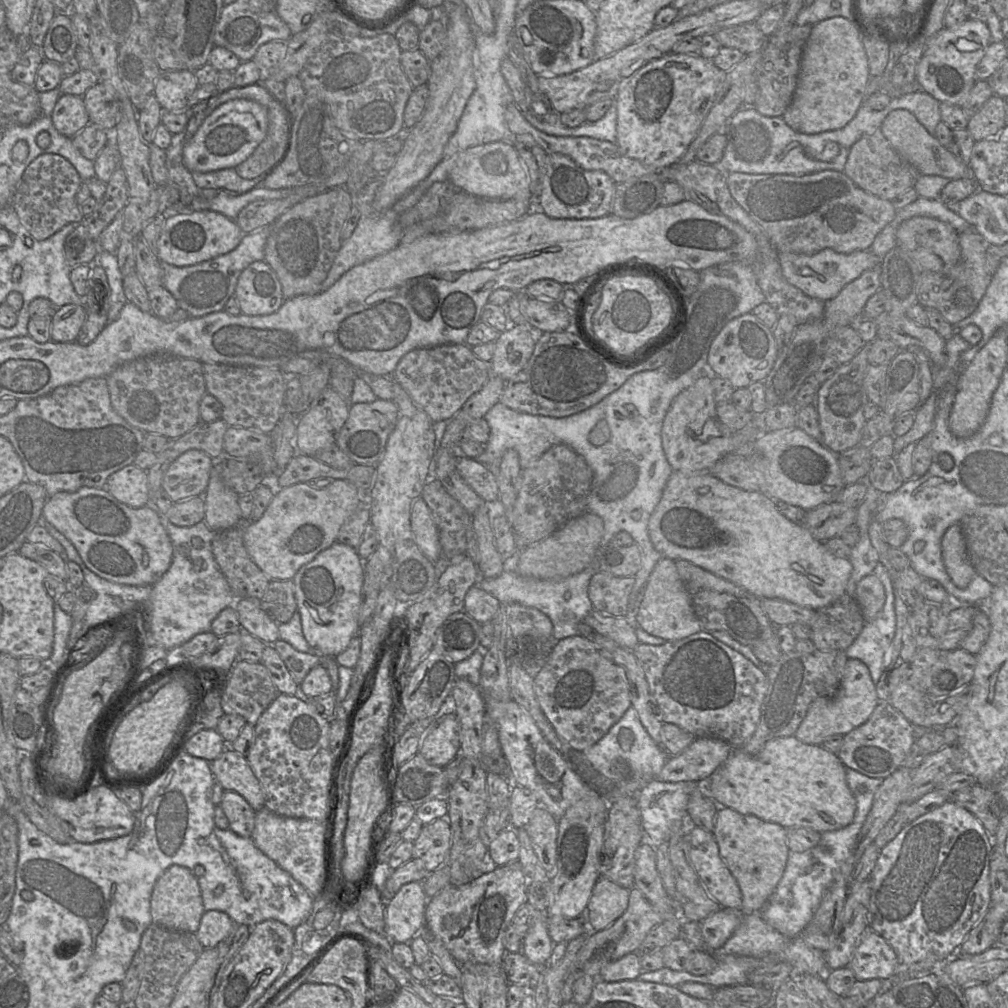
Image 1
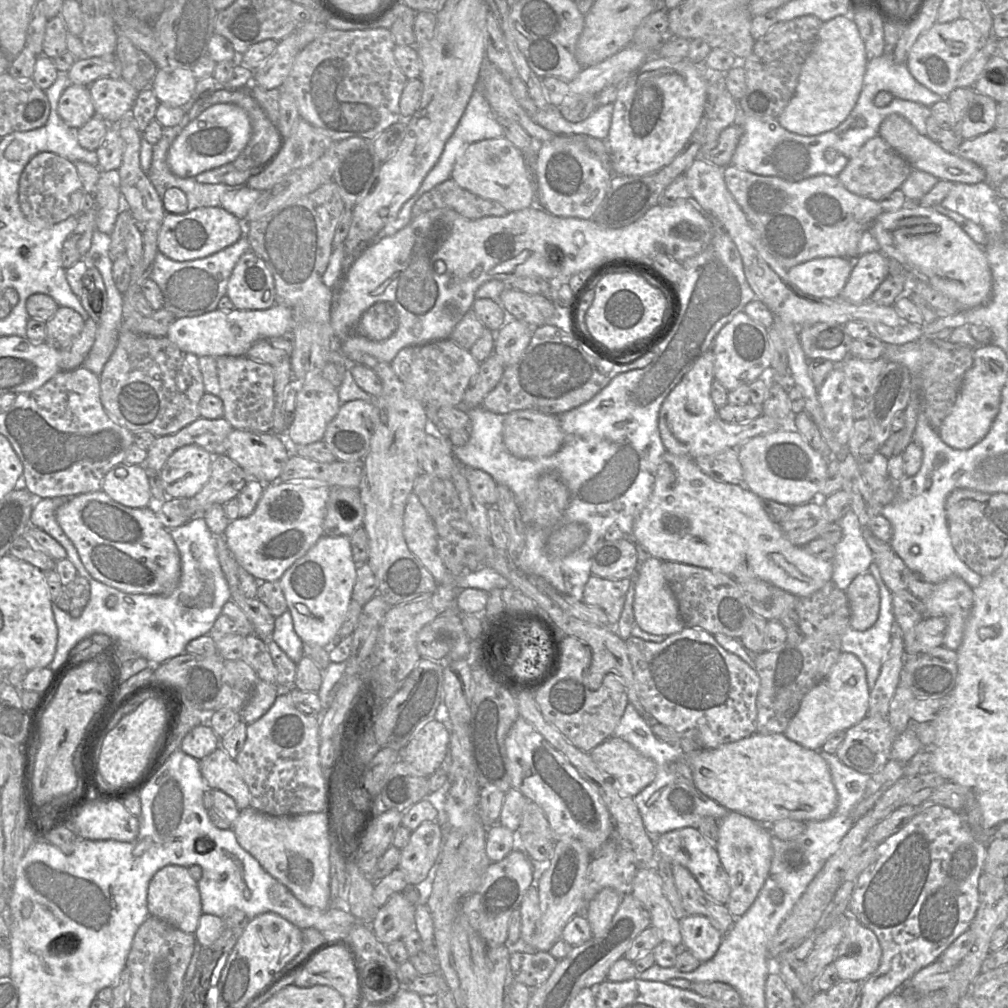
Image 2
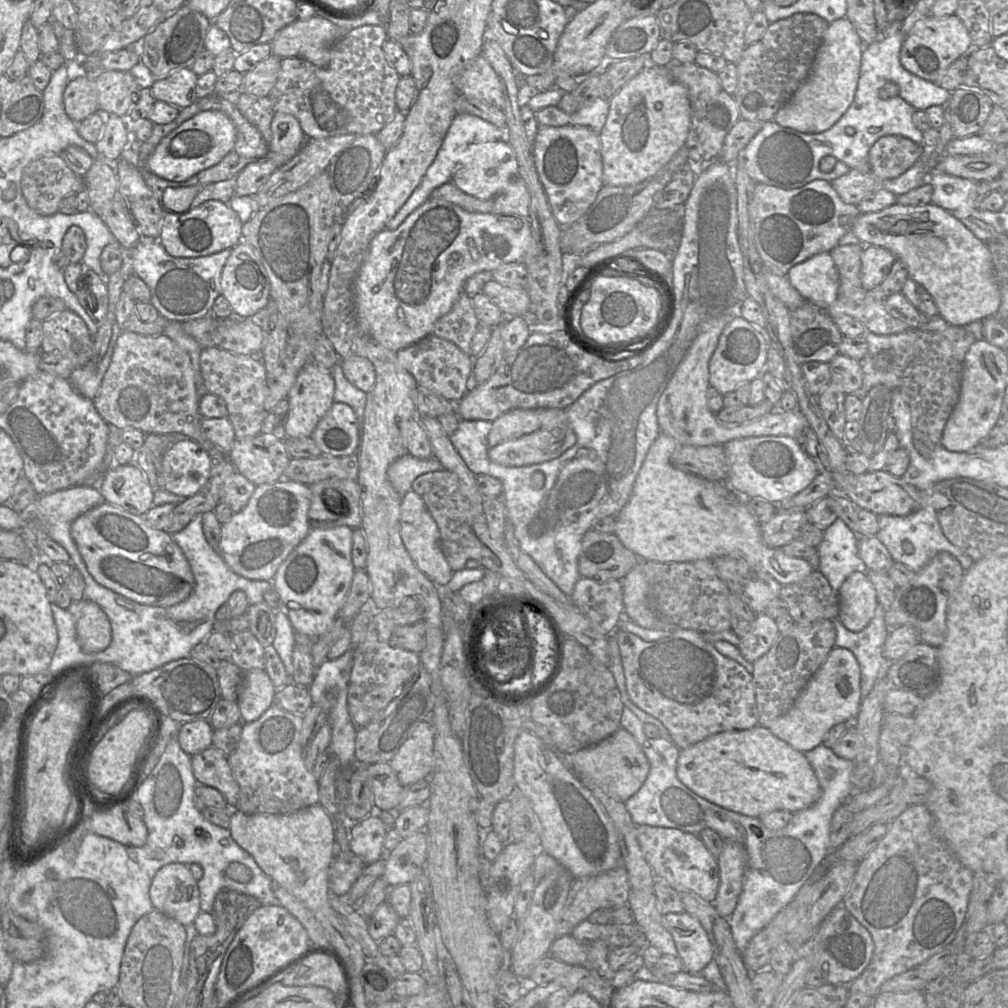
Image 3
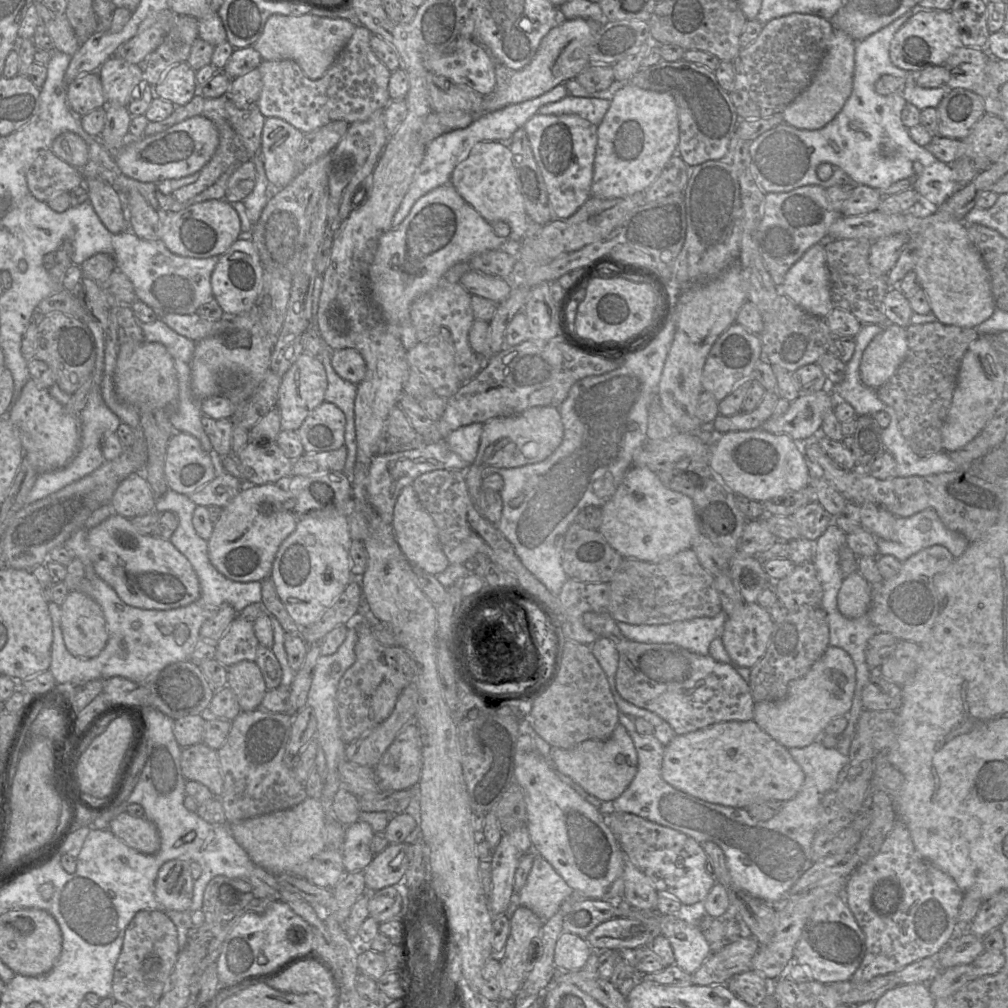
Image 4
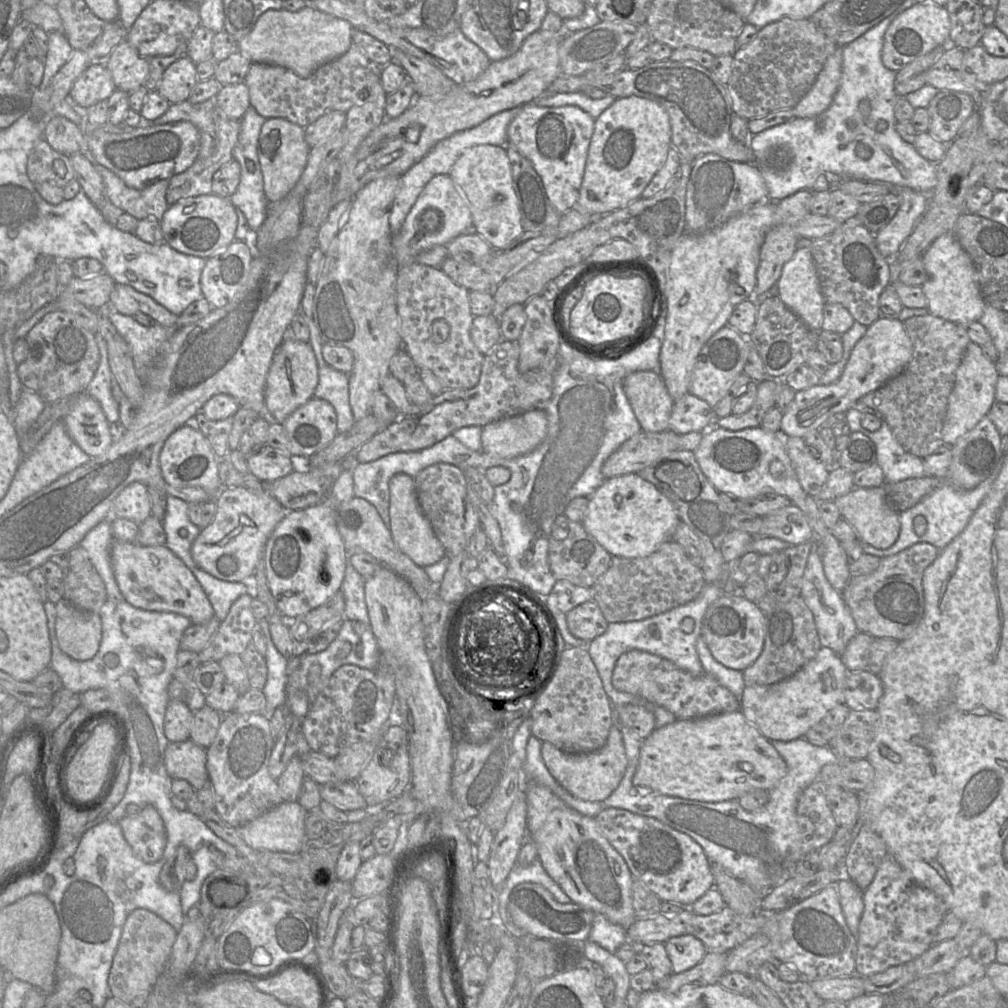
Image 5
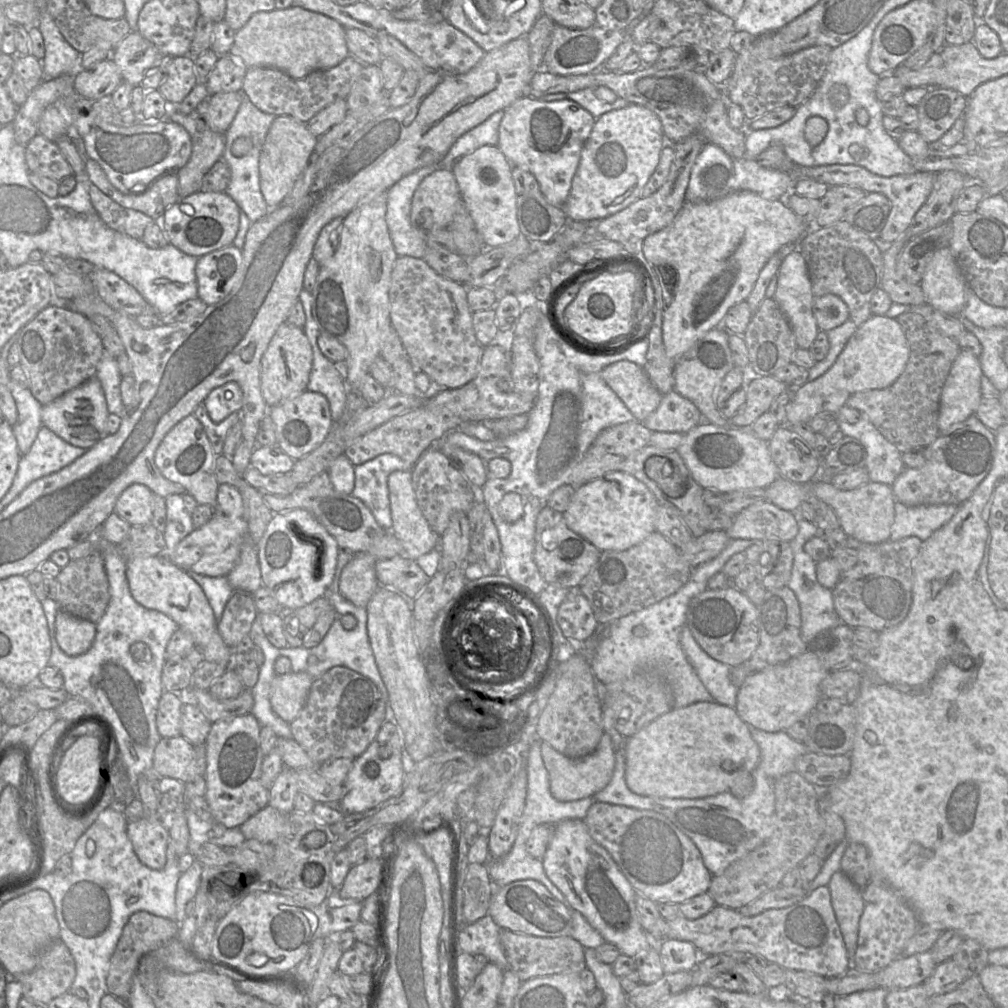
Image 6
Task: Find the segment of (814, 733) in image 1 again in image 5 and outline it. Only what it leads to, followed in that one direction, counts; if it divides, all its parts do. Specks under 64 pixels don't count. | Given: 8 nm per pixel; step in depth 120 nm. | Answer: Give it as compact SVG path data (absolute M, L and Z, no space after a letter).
M821 647L813 659L789 678L771 685L746 686L740 710L770 741L803 738L829 710L844 704L847 675L848 670L840 655L828 647Z

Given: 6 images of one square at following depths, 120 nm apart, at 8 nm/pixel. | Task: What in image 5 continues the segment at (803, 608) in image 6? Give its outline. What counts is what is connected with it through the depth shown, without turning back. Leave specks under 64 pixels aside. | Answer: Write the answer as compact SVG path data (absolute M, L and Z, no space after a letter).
M815 533L810 542L812 542L812 549L803 574L800 597L803 598L813 613L821 646L828 647L840 655L845 650L849 641L858 633L858 628L841 593L832 587L824 574L823 561L817 553L815 546L816 543L821 541Z

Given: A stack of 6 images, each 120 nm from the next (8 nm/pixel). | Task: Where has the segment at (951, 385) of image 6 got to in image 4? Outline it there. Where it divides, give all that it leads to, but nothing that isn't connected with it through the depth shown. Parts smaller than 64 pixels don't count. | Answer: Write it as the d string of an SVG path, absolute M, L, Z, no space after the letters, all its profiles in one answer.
M979 337L970 344L962 358L957 386L942 427L944 451L953 452L974 440L983 431L1005 397L1005 368L999 361L999 353L985 337Z

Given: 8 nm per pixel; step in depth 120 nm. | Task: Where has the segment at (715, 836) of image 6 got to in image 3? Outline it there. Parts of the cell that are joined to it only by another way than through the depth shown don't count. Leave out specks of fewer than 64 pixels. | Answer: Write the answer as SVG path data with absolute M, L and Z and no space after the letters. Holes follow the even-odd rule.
M624 706L620 718L620 727L626 729L635 738L650 764L650 770L644 784L632 797L624 802L625 807L636 825L678 828L697 835L703 829L710 828L715 830L724 841L737 842L745 848L747 853L747 868L744 875L743 887L737 905L732 915L728 918L734 943L741 954L746 949L749 941L758 932L768 926L776 915L794 899L799 889L832 851L830 845L831 820L834 813L854 791L851 783L854 763L850 760L840 758L831 748L828 748L823 743L810 751L804 752L819 781L821 796L810 807L793 813L792 819L786 827L780 830L770 830L759 818L740 814L716 805L700 797L684 785L678 779L676 773L680 749L672 741L662 737L655 739L648 738L644 733L643 725L636 715ZM827 767L835 770L834 776L830 779L824 773Z

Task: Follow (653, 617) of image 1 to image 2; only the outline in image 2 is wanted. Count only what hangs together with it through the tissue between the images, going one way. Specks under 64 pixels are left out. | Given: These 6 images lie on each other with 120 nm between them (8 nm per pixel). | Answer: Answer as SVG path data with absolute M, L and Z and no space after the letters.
M650 557L641 566L637 575L633 611L637 625L649 634L669 636L682 631L686 624L682 620L677 600L665 579L663 561Z

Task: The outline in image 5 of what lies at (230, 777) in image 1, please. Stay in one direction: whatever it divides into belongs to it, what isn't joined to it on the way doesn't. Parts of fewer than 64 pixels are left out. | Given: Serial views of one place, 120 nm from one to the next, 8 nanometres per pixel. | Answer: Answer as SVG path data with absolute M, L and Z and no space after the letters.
M191 739L169 742L165 749L165 767L172 779L183 779L195 790L201 789L208 781L206 749Z

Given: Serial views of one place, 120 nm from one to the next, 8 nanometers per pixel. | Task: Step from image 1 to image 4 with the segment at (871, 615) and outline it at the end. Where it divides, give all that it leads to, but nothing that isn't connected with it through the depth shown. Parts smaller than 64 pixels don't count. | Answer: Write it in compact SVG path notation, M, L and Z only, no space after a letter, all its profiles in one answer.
M853 572L844 578L837 596L840 613L855 619L866 615L871 604L871 584L859 572Z

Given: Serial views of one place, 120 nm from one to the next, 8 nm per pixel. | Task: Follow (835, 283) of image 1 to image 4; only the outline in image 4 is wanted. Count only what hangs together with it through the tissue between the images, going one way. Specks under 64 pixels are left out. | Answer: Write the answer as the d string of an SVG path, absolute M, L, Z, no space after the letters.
M825 241L810 247L787 271L781 293L805 311L826 318L834 309Z

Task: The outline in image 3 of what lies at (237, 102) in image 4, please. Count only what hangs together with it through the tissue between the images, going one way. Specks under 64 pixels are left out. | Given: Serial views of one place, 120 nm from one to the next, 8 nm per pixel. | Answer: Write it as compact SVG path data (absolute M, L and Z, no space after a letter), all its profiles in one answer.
M271 54L259 62L254 69L244 73L241 91L257 97L268 96L277 81L280 62L281 58Z

